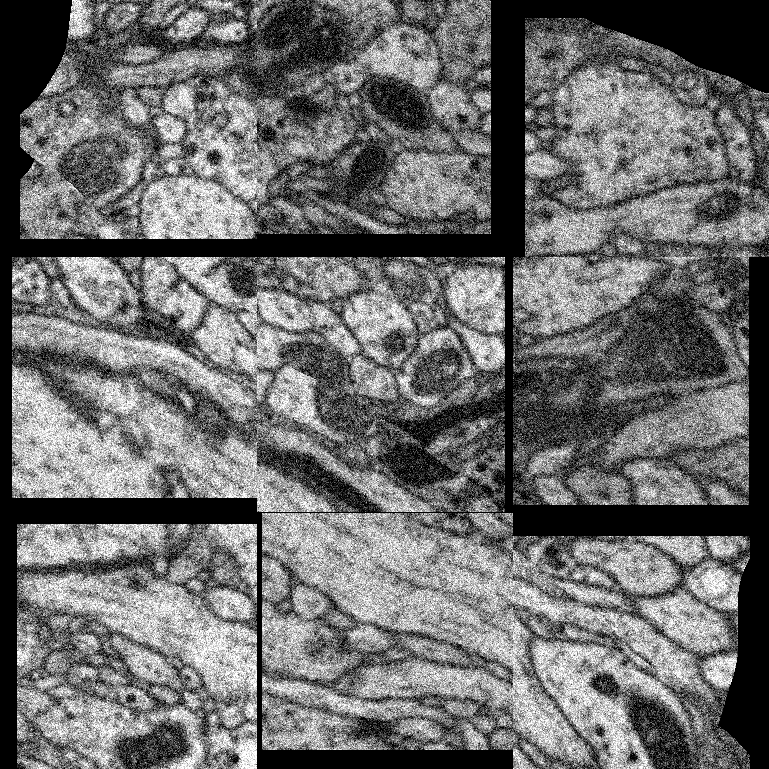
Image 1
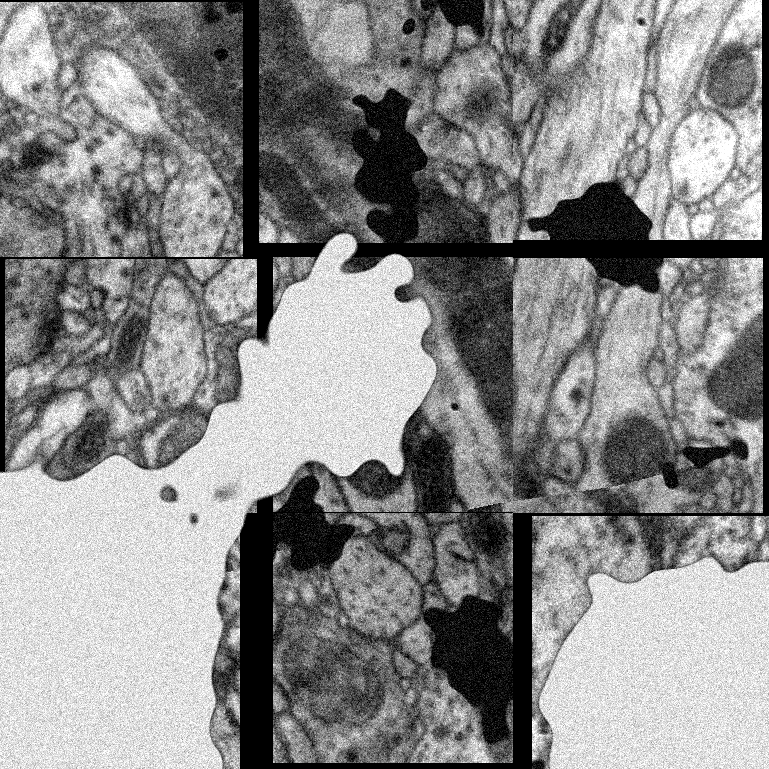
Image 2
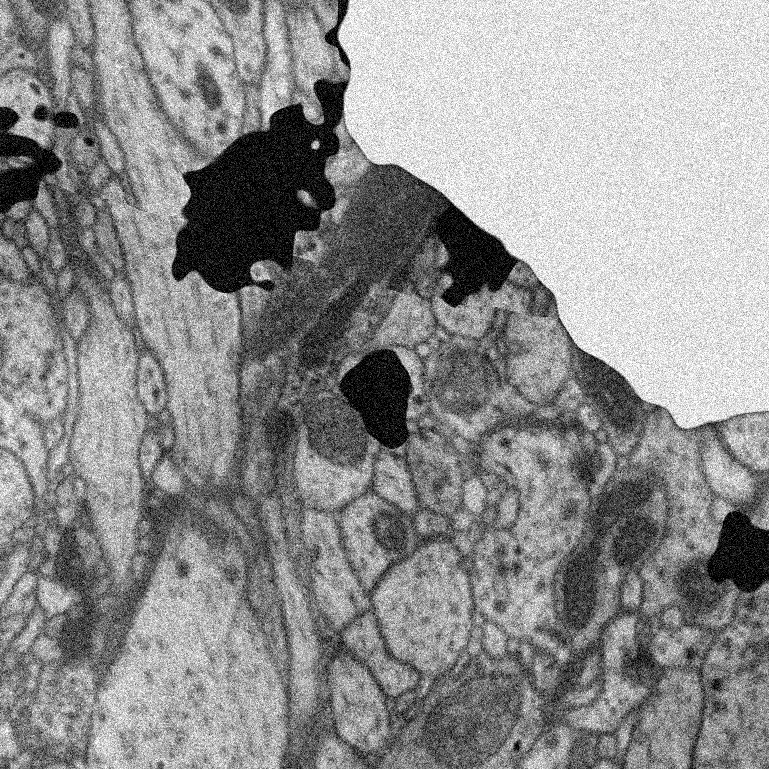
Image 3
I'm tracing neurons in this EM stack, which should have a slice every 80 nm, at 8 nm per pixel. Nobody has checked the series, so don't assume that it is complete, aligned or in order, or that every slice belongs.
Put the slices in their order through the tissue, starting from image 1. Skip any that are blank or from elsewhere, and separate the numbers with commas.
1, 3, 2

